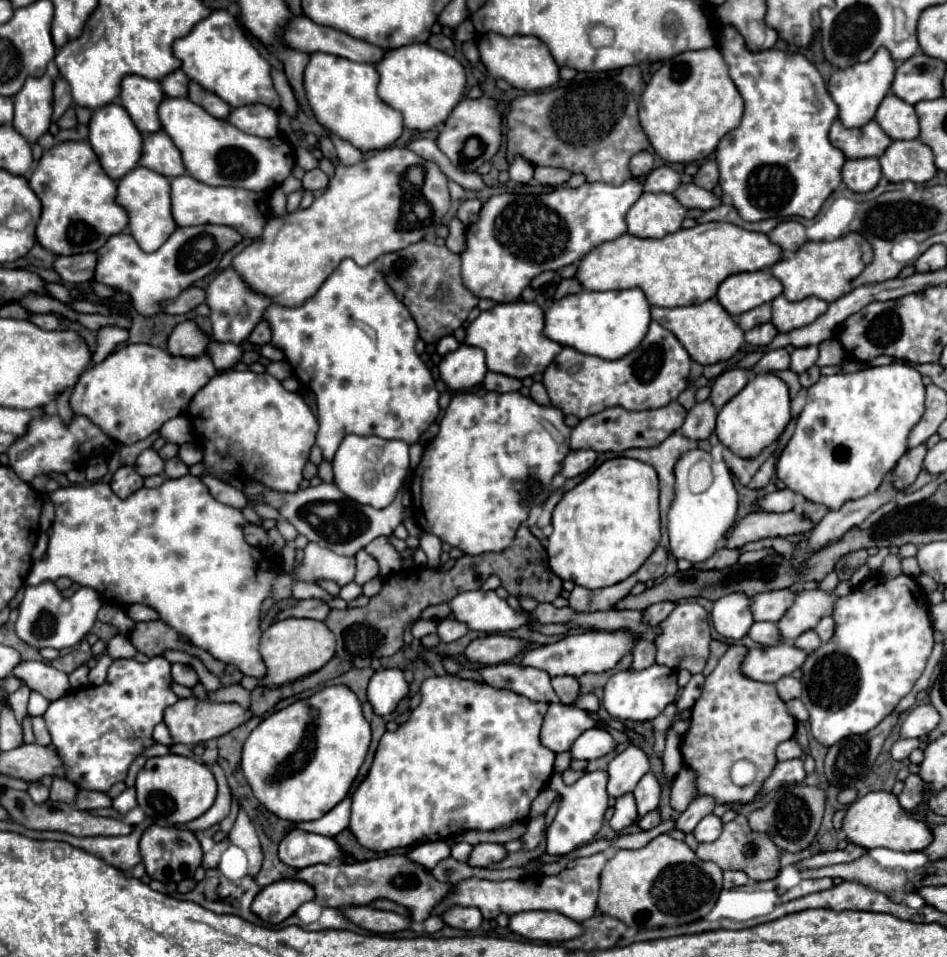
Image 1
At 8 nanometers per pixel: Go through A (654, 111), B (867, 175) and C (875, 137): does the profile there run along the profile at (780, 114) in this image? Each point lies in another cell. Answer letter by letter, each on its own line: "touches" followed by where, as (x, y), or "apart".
A: touches (739, 94)
B: touches (841, 171)
C: touches (833, 144)

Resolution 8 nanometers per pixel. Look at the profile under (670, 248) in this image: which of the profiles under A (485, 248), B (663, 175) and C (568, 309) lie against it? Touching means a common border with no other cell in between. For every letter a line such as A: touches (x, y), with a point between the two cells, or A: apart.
A: touches (600, 244)
B: apart
C: touches (622, 289)

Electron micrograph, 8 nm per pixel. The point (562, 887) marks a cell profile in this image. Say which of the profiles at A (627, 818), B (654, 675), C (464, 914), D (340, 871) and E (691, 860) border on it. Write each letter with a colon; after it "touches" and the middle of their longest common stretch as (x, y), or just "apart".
A: apart
B: apart
C: touches (464, 906)
D: touches (441, 899)
E: touches (600, 882)

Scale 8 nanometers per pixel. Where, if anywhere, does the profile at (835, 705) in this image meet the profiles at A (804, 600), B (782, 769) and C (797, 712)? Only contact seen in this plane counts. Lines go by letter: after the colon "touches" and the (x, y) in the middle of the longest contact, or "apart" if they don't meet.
A: touches (833, 605)
B: apart
C: touches (805, 708)

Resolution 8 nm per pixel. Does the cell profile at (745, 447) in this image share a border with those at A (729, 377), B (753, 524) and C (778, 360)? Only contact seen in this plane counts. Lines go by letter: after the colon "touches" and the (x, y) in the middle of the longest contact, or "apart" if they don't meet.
A: touches (735, 395)
B: apart
C: touches (761, 372)

